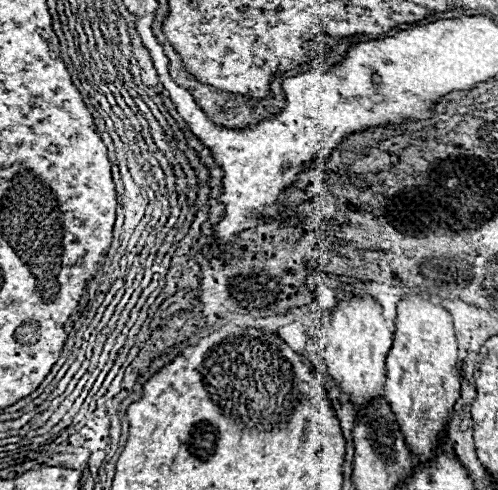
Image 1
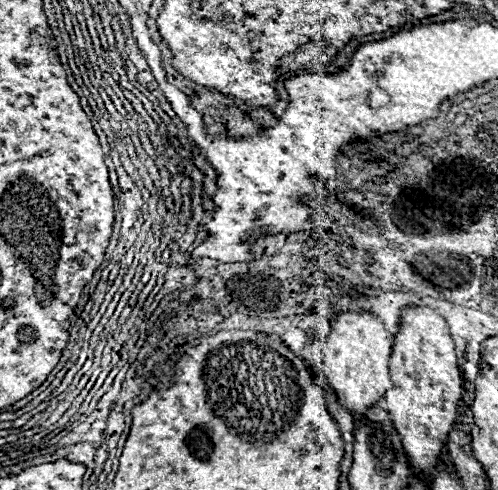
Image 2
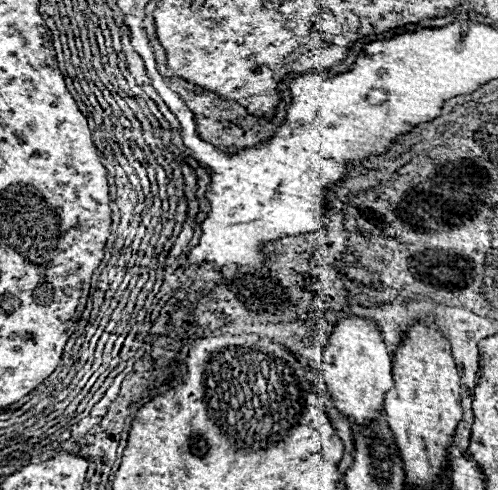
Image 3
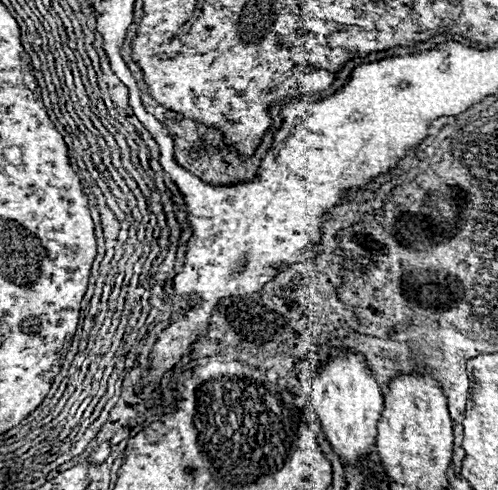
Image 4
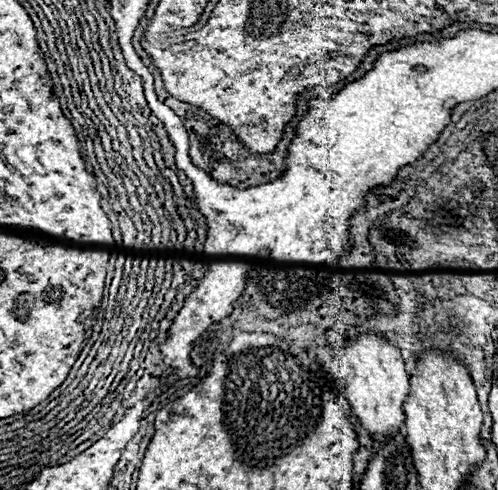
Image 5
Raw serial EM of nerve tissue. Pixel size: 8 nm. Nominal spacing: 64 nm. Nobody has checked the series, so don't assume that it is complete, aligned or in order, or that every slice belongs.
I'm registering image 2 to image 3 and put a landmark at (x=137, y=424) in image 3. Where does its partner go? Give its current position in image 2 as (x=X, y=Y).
(x=137, y=424)

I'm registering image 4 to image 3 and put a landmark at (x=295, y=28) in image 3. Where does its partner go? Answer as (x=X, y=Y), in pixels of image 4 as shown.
(x=279, y=52)

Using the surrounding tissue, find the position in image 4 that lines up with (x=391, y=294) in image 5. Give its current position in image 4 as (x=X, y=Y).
(x=365, y=328)

